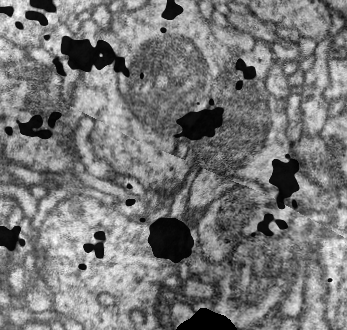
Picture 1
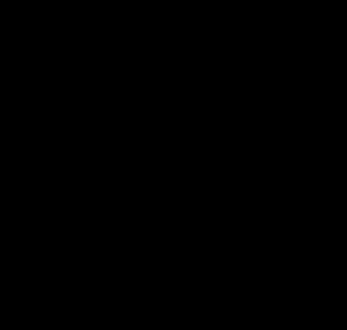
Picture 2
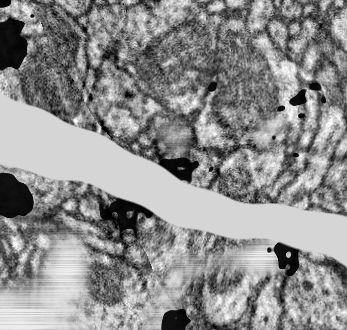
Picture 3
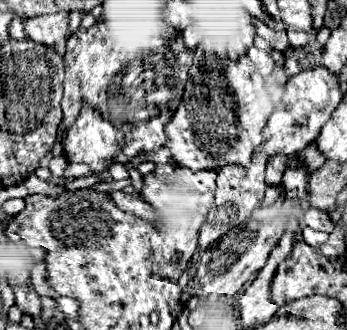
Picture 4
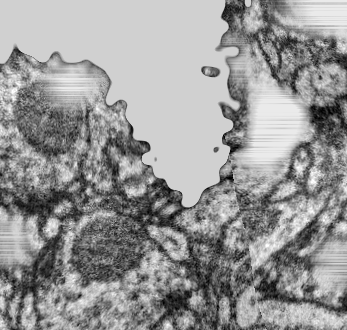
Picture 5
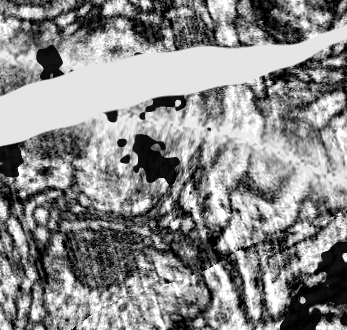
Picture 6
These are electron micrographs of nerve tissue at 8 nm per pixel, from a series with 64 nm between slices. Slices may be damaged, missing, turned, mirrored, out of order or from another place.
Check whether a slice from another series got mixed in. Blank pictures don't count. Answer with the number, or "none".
none

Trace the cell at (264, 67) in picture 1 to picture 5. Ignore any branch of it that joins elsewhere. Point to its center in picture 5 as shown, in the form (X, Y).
(254, 15)

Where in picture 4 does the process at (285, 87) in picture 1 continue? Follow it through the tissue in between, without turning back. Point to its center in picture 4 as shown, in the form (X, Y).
(264, 61)

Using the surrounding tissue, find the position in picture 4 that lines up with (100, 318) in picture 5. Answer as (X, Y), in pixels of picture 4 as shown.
(125, 308)

